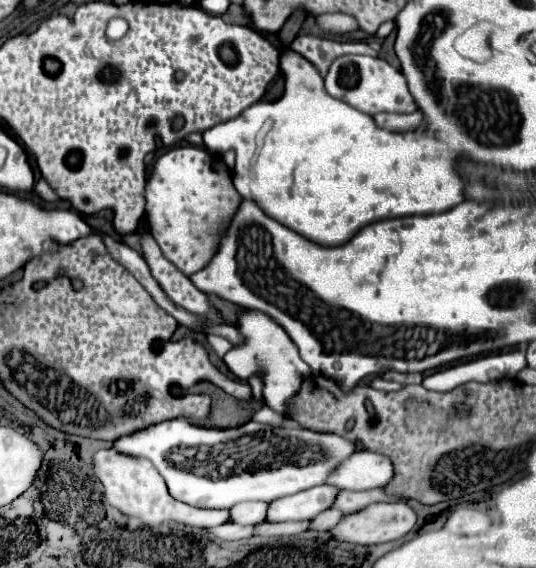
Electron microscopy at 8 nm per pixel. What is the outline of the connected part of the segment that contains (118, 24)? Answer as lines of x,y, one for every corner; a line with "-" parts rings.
117,17
108,23
106,36
112,40
119,40
126,34
128,28
129,26
123,18

